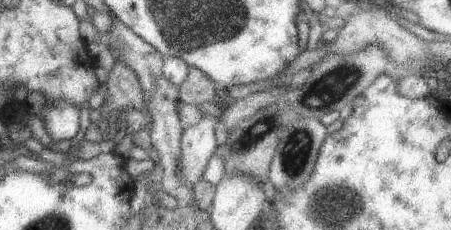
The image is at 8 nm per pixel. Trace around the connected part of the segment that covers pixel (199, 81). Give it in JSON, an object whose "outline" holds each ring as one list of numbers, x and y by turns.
{"outline":[[190,67,188,76,178,87,178,99,187,105,199,107,204,102,210,102,214,96,222,96,220,88,215,88,214,83,207,74]]}

